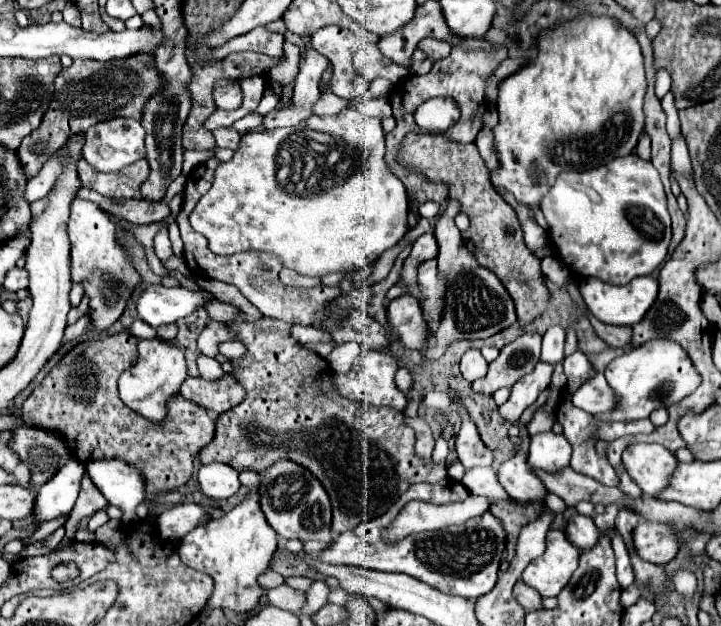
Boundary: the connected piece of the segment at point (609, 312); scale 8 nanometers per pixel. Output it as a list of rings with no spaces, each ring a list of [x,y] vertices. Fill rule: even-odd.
[[[651,275],[635,277],[631,283],[623,287],[617,287],[617,285],[611,285],[611,283],[593,279],[593,277],[581,281],[581,295],[583,295],[583,301],[589,313],[593,313],[601,323],[609,323],[609,325],[635,325],[637,321],[645,317],[647,309],[657,299],[657,293],[659,293],[659,283]]]

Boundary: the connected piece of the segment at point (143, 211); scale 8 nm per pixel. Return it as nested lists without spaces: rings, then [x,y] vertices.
[[[83,187],[79,191],[79,197],[97,203],[107,213],[119,215],[119,217],[123,217],[131,223],[139,223],[139,225],[153,223],[153,221],[163,221],[167,217],[165,209],[149,209],[151,201],[109,201],[107,197],[103,197],[99,193],[93,193],[87,187]]]

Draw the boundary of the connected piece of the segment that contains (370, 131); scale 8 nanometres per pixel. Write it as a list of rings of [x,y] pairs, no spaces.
[[[347,109],[341,111],[337,115],[331,117],[317,117],[311,115],[309,119],[305,119],[303,123],[295,125],[295,127],[285,127],[285,129],[273,129],[273,131],[259,131],[259,133],[249,133],[241,139],[239,149],[235,151],[233,159],[229,161],[221,161],[215,169],[215,181],[211,185],[211,189],[199,199],[197,207],[191,211],[189,215],[189,223],[191,227],[205,235],[209,241],[209,249],[217,255],[235,255],[241,251],[271,251],[277,253],[285,267],[301,273],[301,275],[311,275],[311,277],[323,277],[327,273],[343,273],[347,267],[355,267],[355,269],[367,269],[369,265],[373,265],[373,261],[387,251],[389,247],[393,247],[407,231],[407,213],[409,213],[409,205],[407,205],[407,193],[405,193],[405,185],[399,181],[399,177],[395,177],[387,163],[383,169],[383,157],[385,157],[385,131],[381,127],[381,121],[375,117],[367,117],[361,115],[357,109]]]

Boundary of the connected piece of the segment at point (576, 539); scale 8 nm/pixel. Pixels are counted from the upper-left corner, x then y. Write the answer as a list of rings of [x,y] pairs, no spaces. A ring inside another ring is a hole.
[[[575,515],[567,521],[567,533],[571,541],[581,549],[591,549],[597,545],[601,533],[597,531],[597,525],[587,515]]]

